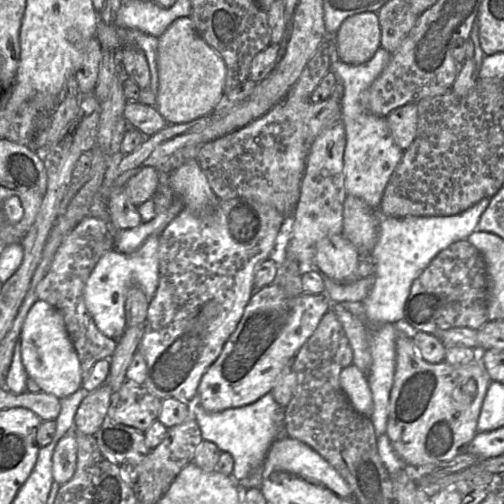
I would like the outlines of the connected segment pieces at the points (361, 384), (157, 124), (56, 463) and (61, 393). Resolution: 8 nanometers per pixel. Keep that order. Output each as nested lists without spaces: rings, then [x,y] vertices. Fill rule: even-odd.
[[[351,363],[341,370],[339,382],[353,408],[360,414],[370,417],[373,399],[365,374]]]
[[[127,101],[124,117],[129,126],[140,130],[146,136],[152,136],[169,125],[157,108],[138,101]]]
[[[74,433],[63,436],[56,444],[52,455],[52,476],[59,485],[68,482],[77,465],[77,442]]]
[[[38,299],[29,309],[21,333],[21,358],[29,378],[33,379],[40,391],[63,399],[76,392],[82,385],[81,369],[77,352],[69,337],[62,314],[50,303]]]

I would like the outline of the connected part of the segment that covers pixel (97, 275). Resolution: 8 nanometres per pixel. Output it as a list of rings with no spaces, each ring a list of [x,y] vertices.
[[[150,235],[142,245],[131,253],[116,249],[106,252],[89,275],[85,290],[85,305],[97,328],[107,337],[119,340],[126,329],[125,301],[130,286],[138,285],[150,300],[159,282],[159,240],[160,235]]]

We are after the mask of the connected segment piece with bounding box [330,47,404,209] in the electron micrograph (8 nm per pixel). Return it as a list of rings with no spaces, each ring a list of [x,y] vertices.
[[[379,47],[374,56],[364,64],[349,65],[339,60],[331,63],[330,68],[336,80],[344,87],[341,121],[346,135],[343,156],[346,192],[362,199],[372,209],[379,208],[384,190],[404,152],[395,144],[386,117],[376,116],[366,111],[361,105],[360,96],[381,74],[390,57],[391,54],[387,50]]]

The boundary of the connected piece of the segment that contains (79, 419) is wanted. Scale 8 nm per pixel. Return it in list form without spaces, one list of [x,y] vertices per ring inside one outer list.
[[[107,382],[88,393],[80,403],[74,417],[74,429],[87,435],[95,435],[107,419],[112,393]]]

